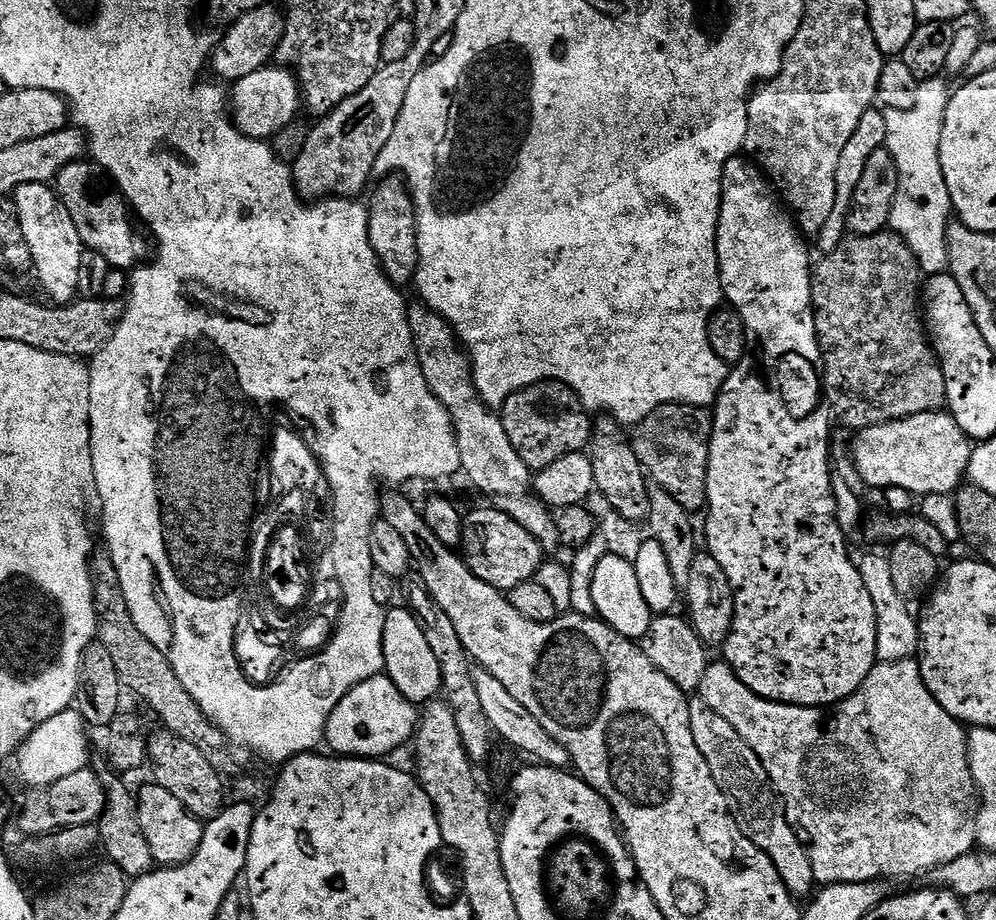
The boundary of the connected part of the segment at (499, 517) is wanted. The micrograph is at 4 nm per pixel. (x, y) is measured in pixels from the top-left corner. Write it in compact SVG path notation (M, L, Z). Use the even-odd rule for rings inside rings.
M487 507L476 508L464 516L460 548L472 573L482 578L482 582L507 594L514 590L514 586L522 586L522 582L535 577L540 566L545 563L546 553L538 538L534 538L526 526L518 526L518 522L514 522L514 518L510 518L510 514L501 508Z

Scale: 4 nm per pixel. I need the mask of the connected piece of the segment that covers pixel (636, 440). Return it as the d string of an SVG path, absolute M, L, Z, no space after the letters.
M663 404L658 406L642 421L635 425L631 433L634 454L638 454L638 462L649 479L657 487L664 488L678 498L678 503L689 514L703 509L708 503L708 459L710 458L710 442L712 441L712 412L708 408L699 408L696 404Z

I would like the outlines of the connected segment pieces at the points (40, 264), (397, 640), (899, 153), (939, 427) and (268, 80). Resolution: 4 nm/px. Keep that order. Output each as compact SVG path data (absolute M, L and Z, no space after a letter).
M47 184L18 186L14 199L26 246L30 246L34 273L40 279L45 294L52 296L51 303L56 306L73 303L78 296L78 270L82 267L82 254L86 250L82 238L78 238L74 218L70 218L66 206L62 206L55 187Z
M403 606L391 607L385 613L381 657L385 673L412 704L422 706L431 703L441 693L438 660L427 645L427 639L423 637L422 628L412 612Z
M936 77L921 81L917 105L909 110L883 111L886 118L888 148L898 167L898 194L890 210L891 231L902 237L914 254L925 277L941 275L948 266L948 226L953 219L952 199L940 165L942 126L951 87Z
M947 411L914 414L910 418L891 420L878 426L859 429L855 436L856 441L851 441L850 444L851 458L869 489L902 487L912 492L914 497L923 498L932 494L955 493L956 489L965 483L974 444L964 433L962 426L958 426L958 422L954 422L954 418Z
M269 66L262 70L254 70L254 74L246 74L246 78L235 81L230 88L230 115L232 123L242 134L255 140L271 141L271 136L276 136L296 116L296 111L301 111L302 97L300 83L289 69L279 66Z

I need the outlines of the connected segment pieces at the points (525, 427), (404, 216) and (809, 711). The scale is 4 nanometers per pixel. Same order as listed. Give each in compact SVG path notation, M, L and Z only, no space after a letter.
M543 380L510 394L500 412L500 420L506 426L510 442L514 442L514 450L518 450L518 458L533 470L550 466L550 462L558 462L566 454L585 451L594 423L578 393L557 380Z
M400 174L385 176L376 189L371 189L372 197L366 200L366 223L370 226L370 246L374 246L376 257L389 280L397 286L411 285L416 279L416 267L420 261L418 254L418 234L416 233L416 211L412 205L412 193Z
M919 659L899 660L889 664L877 662L862 682L862 686L858 686L854 695L847 696L839 704L823 708L803 708L797 704L779 704L777 700L762 698L754 694L754 690L750 690L750 686L746 686L746 682L738 678L738 674L734 674L734 670L728 663L719 663L709 663L706 674L702 674L699 699L704 700L706 706L710 706L710 710L722 714L722 718L726 718L726 722L730 722L730 726L734 726L734 730L742 734L746 746L750 746L750 750L758 754L769 780L772 781L773 788L782 797L788 823L796 829L797 833L802 834L806 841L808 857L812 863L817 885L857 884L871 880L889 882L888 880L904 880L907 876L920 876L923 872L924 875L930 874L935 868L940 868L946 862L954 862L954 858L962 858L967 852L977 847L976 831L978 830L980 797L976 791L976 783L968 761L968 732L965 725L950 714L946 714L942 706L938 706L934 694L930 694L922 678Z

